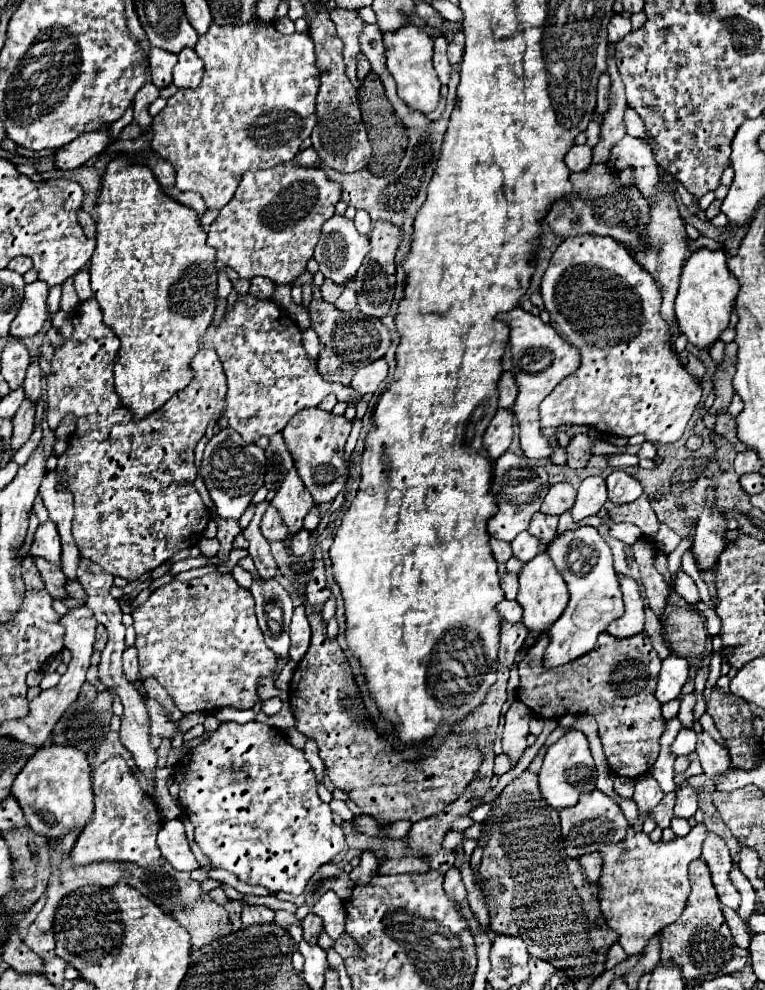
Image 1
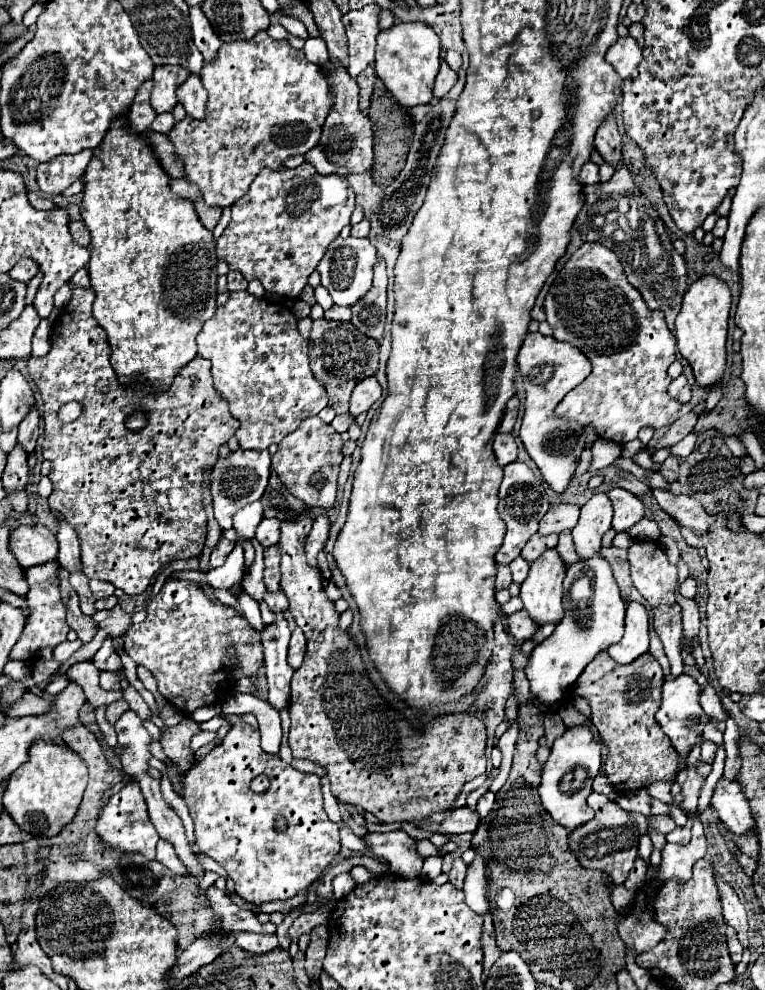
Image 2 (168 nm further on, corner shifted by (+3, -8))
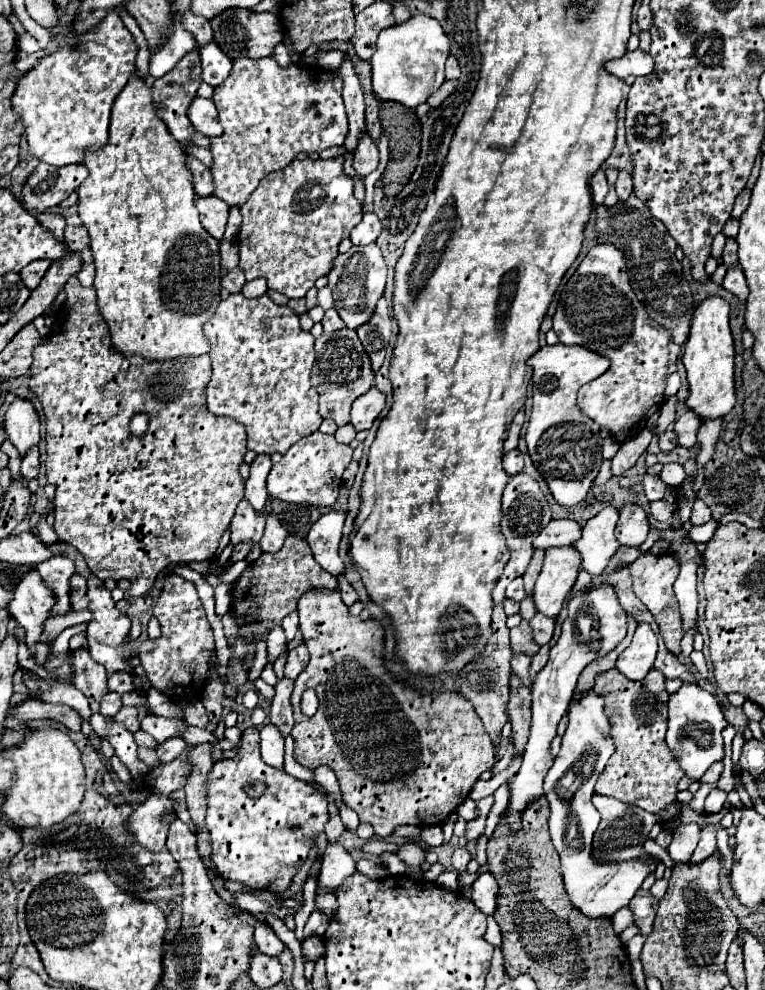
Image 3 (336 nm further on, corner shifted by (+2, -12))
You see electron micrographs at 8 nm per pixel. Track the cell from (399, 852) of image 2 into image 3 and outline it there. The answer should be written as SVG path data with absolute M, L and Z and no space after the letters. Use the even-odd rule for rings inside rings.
M410 843L410 845L400 847L398 857L404 861L406 867L410 867L410 865L420 865L420 863L424 861L424 857L426 857L426 851L424 851L418 843Z

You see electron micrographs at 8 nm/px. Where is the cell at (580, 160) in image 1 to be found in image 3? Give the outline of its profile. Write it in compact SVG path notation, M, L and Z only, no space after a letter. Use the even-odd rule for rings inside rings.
M602 169L592 177L590 187L592 187L592 199L594 199L594 205L602 205L606 193L608 193L608 181L606 181L606 173L604 173Z

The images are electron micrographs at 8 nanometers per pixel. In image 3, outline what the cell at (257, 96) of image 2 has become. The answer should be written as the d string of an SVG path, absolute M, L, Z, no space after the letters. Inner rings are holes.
M274 57L266 59L238 59L234 61L234 69L230 77L214 89L214 103L218 107L220 123L224 127L224 135L218 139L210 139L212 155L214 155L214 187L216 197L226 201L228 205L242 205L250 197L250 193L258 187L258 183L272 171L286 167L298 153L320 153L328 147L342 147L348 133L348 117L342 103L342 77L338 73L320 69L320 67L302 67L290 65L282 69Z

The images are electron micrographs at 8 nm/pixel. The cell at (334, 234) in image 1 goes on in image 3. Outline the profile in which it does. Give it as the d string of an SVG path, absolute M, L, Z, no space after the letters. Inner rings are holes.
M370 243L364 247L352 245L350 251L338 255L334 259L334 267L332 267L328 279L330 279L328 287L334 291L334 299L336 299L334 309L338 311L344 325L348 329L362 327L364 323L370 321L370 317L376 309L376 303L382 297L384 287L386 287L386 263L384 263L380 247L376 243Z

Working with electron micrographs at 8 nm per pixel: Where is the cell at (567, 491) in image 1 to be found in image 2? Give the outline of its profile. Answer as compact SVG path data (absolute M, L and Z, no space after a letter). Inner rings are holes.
M571 503L551 505L551 509L539 521L539 533L549 535L549 533L561 533L565 529L573 529L577 519L579 519L579 505L571 505Z

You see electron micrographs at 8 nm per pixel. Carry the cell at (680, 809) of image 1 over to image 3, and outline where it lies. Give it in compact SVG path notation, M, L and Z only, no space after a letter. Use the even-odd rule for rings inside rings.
M684 683L676 693L668 699L668 733L666 743L674 755L674 759L680 763L684 773L692 779L700 779L704 771L714 765L716 761L724 759L724 743L722 743L722 731L726 727L724 713L720 711L720 703L716 697L708 691L704 691L698 685Z

